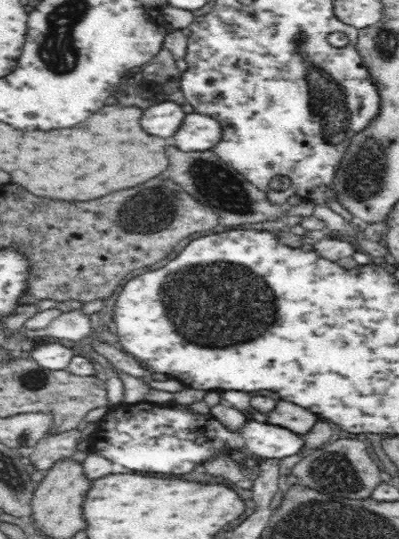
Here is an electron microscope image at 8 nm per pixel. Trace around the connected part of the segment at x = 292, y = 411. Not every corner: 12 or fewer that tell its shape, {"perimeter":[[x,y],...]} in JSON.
{"perimeter":[[279,401],[269,423],[305,435],[317,417],[299,405]]}

